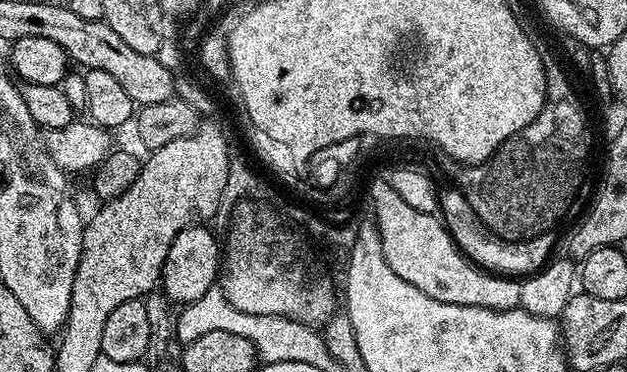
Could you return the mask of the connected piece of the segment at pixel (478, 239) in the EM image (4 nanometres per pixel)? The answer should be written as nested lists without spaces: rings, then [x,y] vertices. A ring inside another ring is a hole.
[[[457,188],[439,190],[439,214],[441,221],[462,254],[474,262],[480,270],[489,270],[500,276],[530,276],[547,266],[555,246],[555,234],[538,234],[524,242],[510,242],[494,232],[469,208],[469,200]]]

